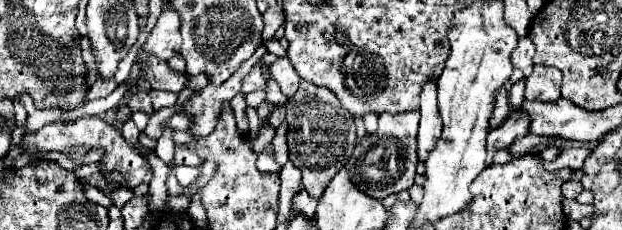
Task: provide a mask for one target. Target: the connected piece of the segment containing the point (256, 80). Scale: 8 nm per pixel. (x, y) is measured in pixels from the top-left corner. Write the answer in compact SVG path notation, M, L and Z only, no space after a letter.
M261 60L253 66L253 70L249 72L249 76L243 80L243 92L245 94L249 94L249 92L253 92L253 90L265 90L265 84L267 84L267 80L263 78L263 72L261 72Z

